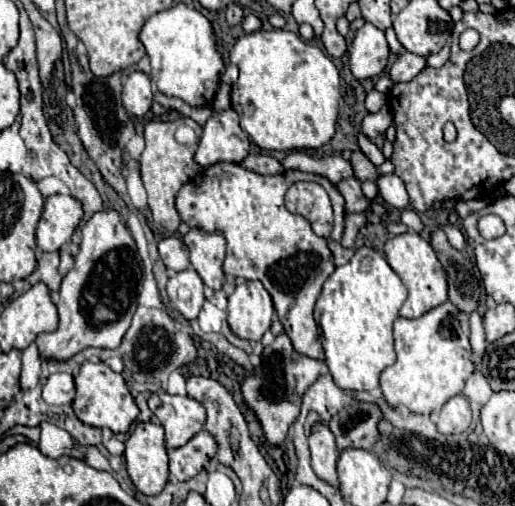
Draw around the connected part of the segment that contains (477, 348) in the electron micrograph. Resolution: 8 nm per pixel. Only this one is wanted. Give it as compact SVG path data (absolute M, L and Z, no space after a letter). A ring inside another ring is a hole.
M478 311L471 313L469 318L470 323L470 344L472 346L472 356L471 360L474 362L475 371L481 362L482 356L486 352L486 347L488 345L484 333L484 328L482 325L482 318Z

